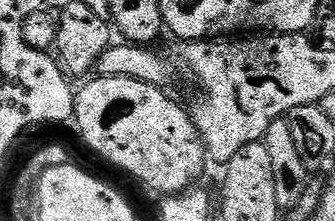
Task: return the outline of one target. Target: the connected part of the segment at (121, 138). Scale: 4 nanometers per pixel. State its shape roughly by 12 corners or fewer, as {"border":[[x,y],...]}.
{"border":[[98,76],[73,119],[98,156],[185,192],[204,149],[156,84]]}

